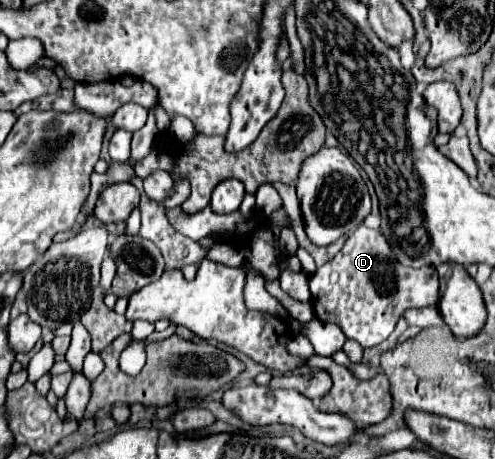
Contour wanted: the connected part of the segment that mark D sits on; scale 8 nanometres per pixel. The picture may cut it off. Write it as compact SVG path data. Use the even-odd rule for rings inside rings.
M360 225L346 239L344 247L340 249L340 253L332 261L318 267L308 277L308 285L310 285L310 291L312 291L312 305L314 305L316 317L322 319L324 323L340 325L344 335L348 339L356 339L362 347L374 347L374 345L382 343L384 339L388 339L388 335L396 327L396 321L400 319L400 315L404 315L404 311L408 307L436 305L438 303L438 289L440 289L438 273L434 271L434 267L412 269L412 267L400 265L394 259L392 251L390 251L390 245L382 237L382 233L376 231L376 229L368 229L364 225Z

